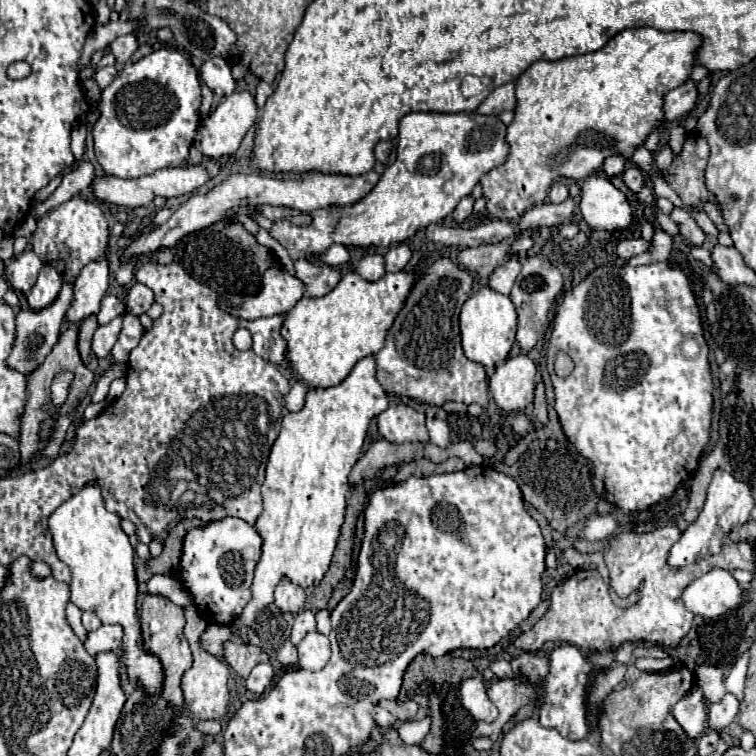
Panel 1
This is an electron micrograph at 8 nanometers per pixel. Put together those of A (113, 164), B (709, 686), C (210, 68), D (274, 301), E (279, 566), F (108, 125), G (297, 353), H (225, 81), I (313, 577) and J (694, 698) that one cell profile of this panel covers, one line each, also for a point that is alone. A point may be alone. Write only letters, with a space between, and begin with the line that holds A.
A F
B
C H
D
E I
G
J

